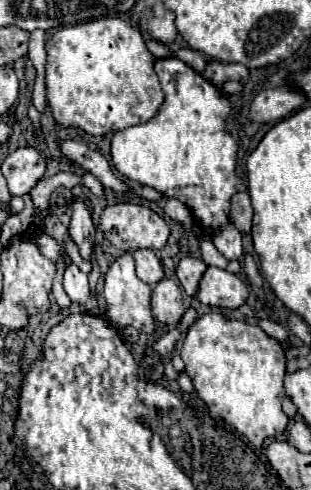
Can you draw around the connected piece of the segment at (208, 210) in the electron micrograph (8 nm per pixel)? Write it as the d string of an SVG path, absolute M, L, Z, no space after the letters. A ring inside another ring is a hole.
M157 59L155 73L161 83L161 91L165 95L159 111L145 123L121 129L113 133L111 139L111 161L115 169L141 185L149 185L161 191L165 197L177 197L183 201L197 221L205 227L209 235L215 233L221 225L229 223L229 203L231 197L239 191L245 191L245 183L235 175L235 159L237 159L237 143L231 135L225 133L225 119L229 115L229 99L221 95L221 91L203 79L203 75L195 73L189 65L179 59Z

